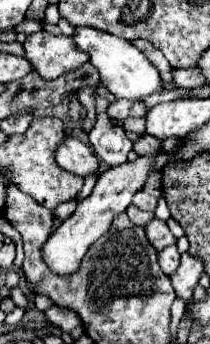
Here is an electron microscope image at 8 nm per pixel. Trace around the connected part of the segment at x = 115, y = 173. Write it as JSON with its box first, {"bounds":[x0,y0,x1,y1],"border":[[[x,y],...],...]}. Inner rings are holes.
{"bounds":[43,153,173,275],"border":[[[157,153],[155,157],[139,157],[135,163],[123,163],[123,165],[117,165],[117,167],[111,167],[107,171],[103,171],[95,183],[95,189],[89,197],[85,197],[75,213],[65,219],[53,233],[51,237],[47,239],[47,243],[43,245],[43,257],[47,257],[47,265],[49,269],[53,269],[53,263],[57,263],[57,275],[71,275],[79,269],[81,265],[81,259],[83,255],[89,251],[89,247],[107,233],[107,229],[111,227],[111,221],[113,217],[119,213],[119,211],[125,211],[129,205],[131,205],[131,197],[135,191],[139,191],[143,185],[145,185],[145,179],[147,179],[147,173],[151,169],[161,169],[169,157],[173,153]]]}

